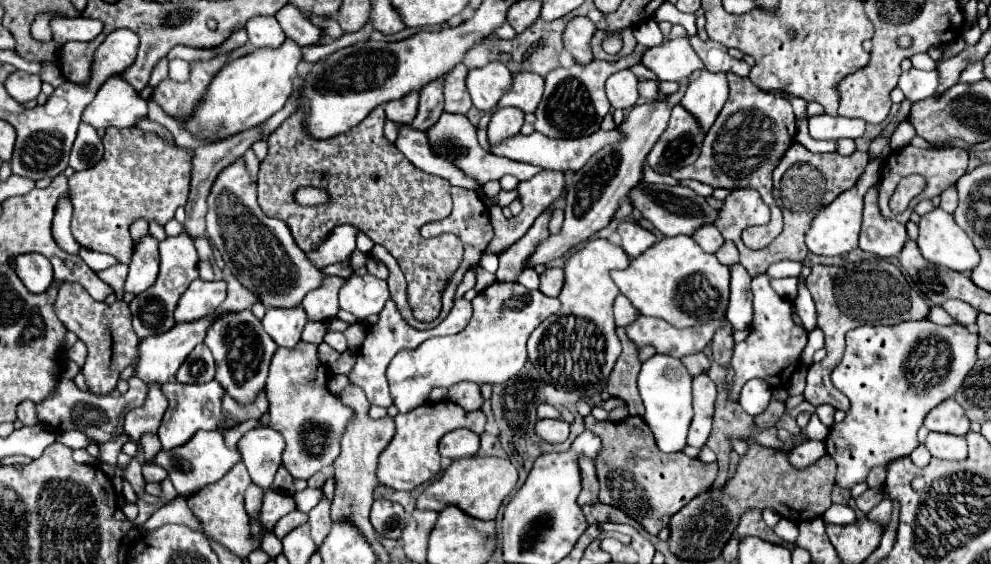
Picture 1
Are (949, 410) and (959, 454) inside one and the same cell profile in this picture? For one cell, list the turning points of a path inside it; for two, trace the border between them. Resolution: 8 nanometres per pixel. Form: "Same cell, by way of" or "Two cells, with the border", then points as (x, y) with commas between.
Two cells, with the border (930, 432), (952, 434), (959, 436), (966, 435)

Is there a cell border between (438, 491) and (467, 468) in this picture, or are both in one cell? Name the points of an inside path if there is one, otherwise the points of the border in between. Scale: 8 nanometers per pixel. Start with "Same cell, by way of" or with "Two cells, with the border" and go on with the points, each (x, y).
Same cell, by way of (454, 479)

